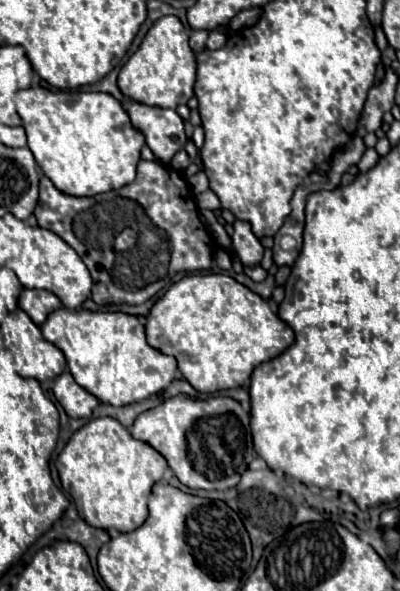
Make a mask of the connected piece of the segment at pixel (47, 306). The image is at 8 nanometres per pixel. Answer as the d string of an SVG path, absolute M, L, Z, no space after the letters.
M23 289L19 295L19 307L33 319L33 323L41 325L51 311L61 307L61 301L45 289Z

